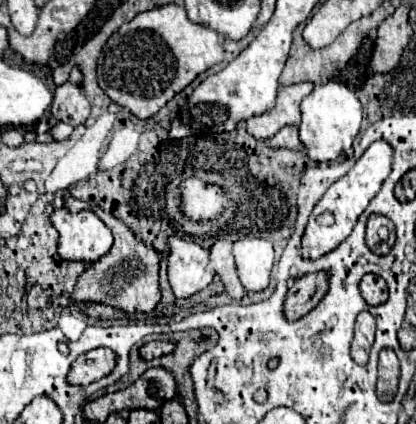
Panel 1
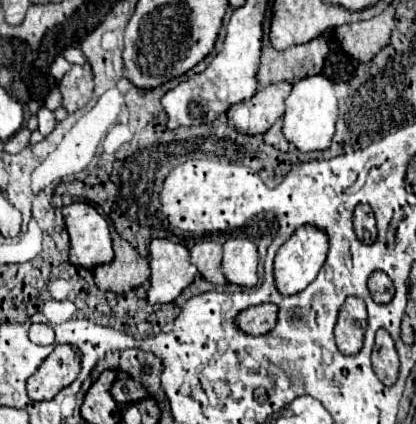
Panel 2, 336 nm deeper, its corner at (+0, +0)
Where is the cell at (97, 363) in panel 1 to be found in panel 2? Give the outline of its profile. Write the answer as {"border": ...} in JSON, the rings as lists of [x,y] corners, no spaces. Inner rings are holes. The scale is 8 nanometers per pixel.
{"border":[[[56,345],[40,369],[28,379],[28,395],[36,401],[56,397],[56,393],[68,387],[80,373],[80,353],[70,345]]]}

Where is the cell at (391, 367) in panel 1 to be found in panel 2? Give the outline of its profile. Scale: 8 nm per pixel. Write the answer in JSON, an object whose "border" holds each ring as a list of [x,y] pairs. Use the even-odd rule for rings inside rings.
{"border":[[[378,329],[376,345],[372,351],[372,369],[384,385],[394,385],[398,379],[398,353],[388,331]]]}

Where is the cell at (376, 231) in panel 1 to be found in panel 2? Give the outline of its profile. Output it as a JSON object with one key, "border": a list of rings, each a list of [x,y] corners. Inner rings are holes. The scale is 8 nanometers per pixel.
{"border":[[[358,205],[354,211],[354,231],[360,241],[364,243],[374,243],[378,237],[376,229],[376,219],[370,209],[370,205]]]}

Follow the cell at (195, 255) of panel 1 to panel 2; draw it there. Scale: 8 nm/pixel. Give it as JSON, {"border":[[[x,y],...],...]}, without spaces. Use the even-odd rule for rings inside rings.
{"border":[[[152,239],[150,269],[150,305],[174,301],[198,275],[198,269],[190,263],[190,251],[168,239]]]}

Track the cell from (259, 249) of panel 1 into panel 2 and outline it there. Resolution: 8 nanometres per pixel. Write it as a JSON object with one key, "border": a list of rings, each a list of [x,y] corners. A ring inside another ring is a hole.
{"border":[[[228,239],[224,243],[222,271],[224,277],[242,287],[256,287],[258,283],[258,249],[250,239]]]}

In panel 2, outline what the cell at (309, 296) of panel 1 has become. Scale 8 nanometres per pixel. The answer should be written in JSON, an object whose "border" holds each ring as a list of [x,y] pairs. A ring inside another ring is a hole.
{"border":[[[262,303],[256,307],[248,307],[248,311],[240,313],[240,319],[236,319],[236,325],[250,335],[264,335],[274,329],[278,321],[278,305],[274,303]]]}

